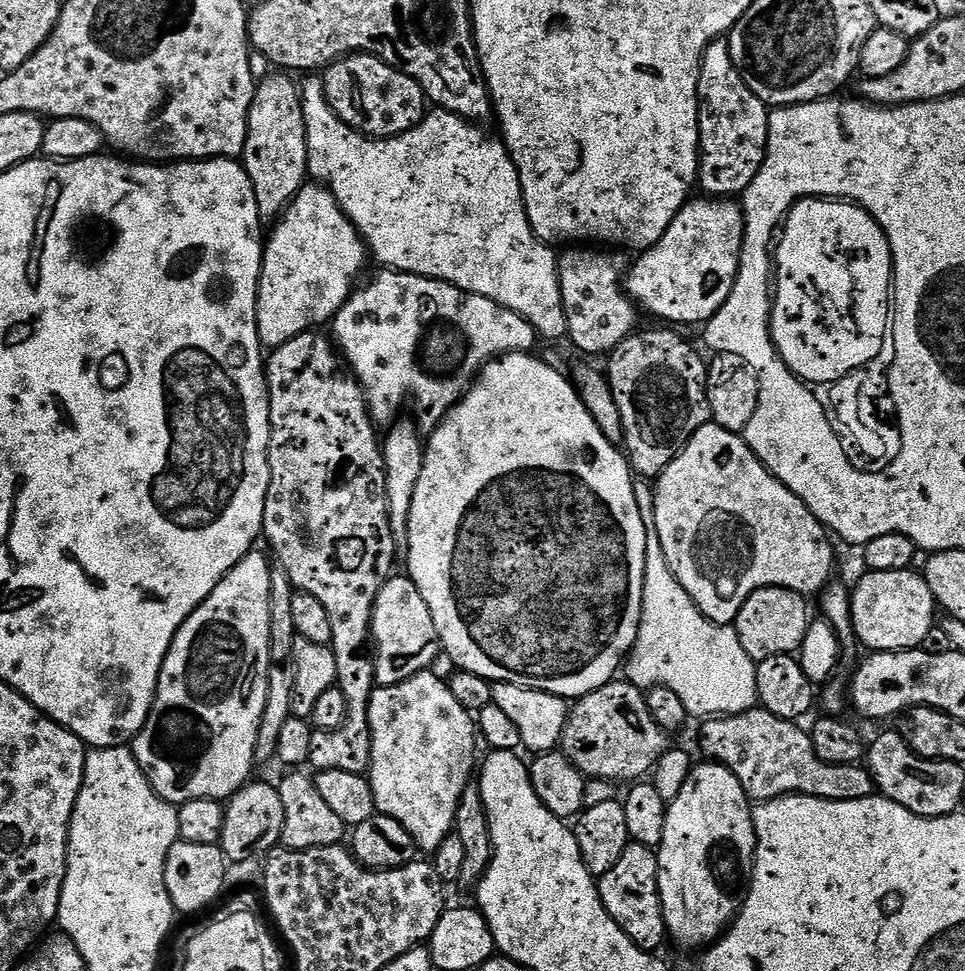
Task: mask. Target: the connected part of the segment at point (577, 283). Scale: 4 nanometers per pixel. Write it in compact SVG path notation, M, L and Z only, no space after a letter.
M572 246L569 252L558 256L558 278L562 290L564 313L568 323L567 339L576 348L592 356L603 357L612 353L619 344L637 331L637 305L628 295L622 277L626 272L626 260L611 256L611 251L597 250L592 246Z

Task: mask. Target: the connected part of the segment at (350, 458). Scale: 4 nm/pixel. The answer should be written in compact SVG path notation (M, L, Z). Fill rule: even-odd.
M313 330L310 332L303 332L298 334L294 338L290 338L290 342L286 342L282 346L271 349L270 355L266 360L266 375L268 378L268 401L270 402L270 426L272 427L272 433L270 434L270 446L268 447L268 461L270 462L270 470L272 471L272 477L270 478L270 486L268 487L268 493L266 494L266 510L264 511L264 527L262 529L263 539L268 539L268 544L272 547L271 555L274 557L276 555L275 563L284 571L290 578L293 589L296 592L305 592L310 594L314 598L318 598L318 602L322 602L322 606L326 606L326 615L330 618L330 630L332 631L332 643L330 645L332 653L336 655L336 683L339 688L342 690L342 694L346 694L346 722L342 722L342 726L338 726L338 730L333 732L317 732L313 731L312 737L310 738L310 758L308 759L308 764L315 769L316 772L321 772L322 770L346 770L346 774L358 774L359 776L365 775L368 768L372 764L372 732L368 728L368 700L372 696L373 688L377 687L376 683L376 668L375 661L370 655L370 629L372 626L372 607L376 601L376 595L378 590L382 590L382 586L387 582L388 577L393 575L394 568L392 568L392 563L396 560L396 544L398 544L397 537L392 535L392 527L388 522L388 499L386 498L386 474L384 473L384 458L382 455L382 444L378 439L376 440L376 432L378 432L377 425L373 424L372 417L368 414L368 401L364 399L364 390L360 387L355 378L351 375L345 374L346 372L345 365L342 363L341 353L338 351L335 343L327 335L319 336L321 333L319 331Z

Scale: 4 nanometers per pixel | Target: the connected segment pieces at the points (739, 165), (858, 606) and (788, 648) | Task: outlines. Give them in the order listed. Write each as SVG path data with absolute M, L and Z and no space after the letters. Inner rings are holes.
M727 39L712 41L712 45L704 51L700 77L698 78L698 94L700 95L700 171L698 188L708 198L736 198L748 189L768 156L768 113L769 105L763 104L746 86L738 66L734 66L734 58L730 54Z
M871 570L865 571L864 580L860 580L851 589L852 593L852 630L857 641L868 647L872 652L907 652L909 650L916 650L920 648L922 638L926 638L926 634L930 634L930 630L937 623L936 612L938 613L938 605L934 594L930 594L930 586L924 580L923 575L919 571L909 570L906 572L873 572Z
M760 588L746 598L734 625L742 650L750 654L754 661L762 661L775 656L791 656L805 647L808 639L810 619L809 601L789 588Z

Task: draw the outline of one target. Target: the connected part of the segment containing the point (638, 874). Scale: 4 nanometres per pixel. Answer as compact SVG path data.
M630 842L626 850L622 850L622 858L618 858L614 870L599 877L598 887L602 906L618 922L622 934L634 942L644 952L659 953L659 948L666 944L666 929L664 927L664 911L660 901L660 887L658 886L658 870L660 861L653 849L641 844Z

